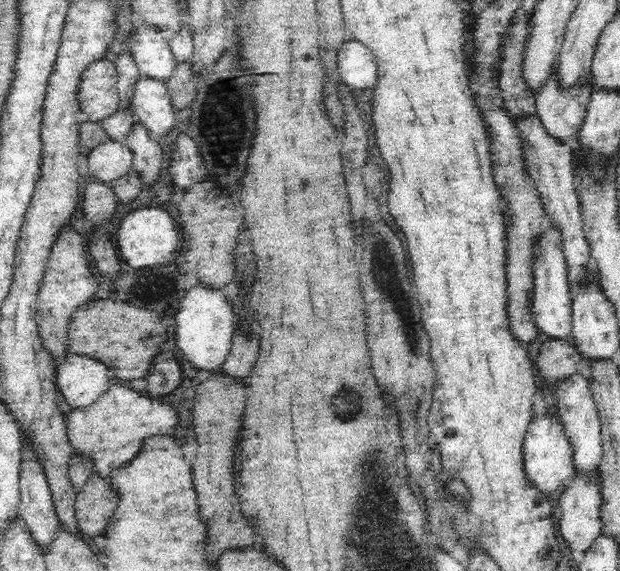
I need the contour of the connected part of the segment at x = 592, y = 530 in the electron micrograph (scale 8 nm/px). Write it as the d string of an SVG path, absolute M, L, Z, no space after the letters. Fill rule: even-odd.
M595 469L591 472L575 472L567 482L565 490L558 496L558 518L557 525L566 544L572 551L585 552L595 542L602 530L602 520L600 512L602 509L603 496L603 477L600 470Z

